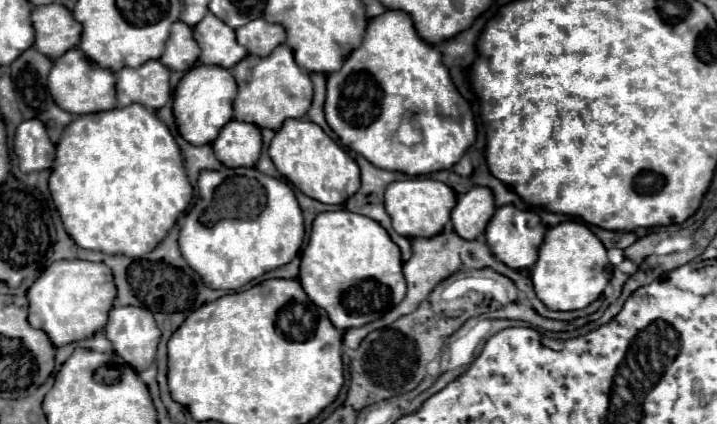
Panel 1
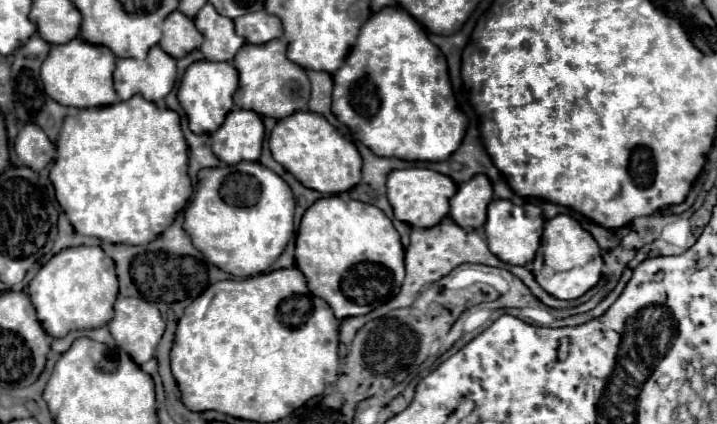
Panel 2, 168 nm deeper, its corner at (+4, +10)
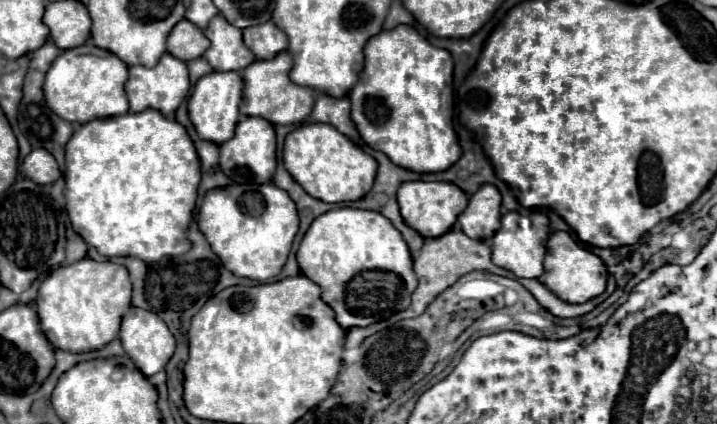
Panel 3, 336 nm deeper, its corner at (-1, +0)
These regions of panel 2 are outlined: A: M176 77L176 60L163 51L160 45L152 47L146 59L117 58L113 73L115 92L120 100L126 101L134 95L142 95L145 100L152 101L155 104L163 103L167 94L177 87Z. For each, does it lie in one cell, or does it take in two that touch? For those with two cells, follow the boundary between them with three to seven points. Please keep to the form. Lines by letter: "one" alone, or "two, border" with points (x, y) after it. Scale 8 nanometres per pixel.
A: one

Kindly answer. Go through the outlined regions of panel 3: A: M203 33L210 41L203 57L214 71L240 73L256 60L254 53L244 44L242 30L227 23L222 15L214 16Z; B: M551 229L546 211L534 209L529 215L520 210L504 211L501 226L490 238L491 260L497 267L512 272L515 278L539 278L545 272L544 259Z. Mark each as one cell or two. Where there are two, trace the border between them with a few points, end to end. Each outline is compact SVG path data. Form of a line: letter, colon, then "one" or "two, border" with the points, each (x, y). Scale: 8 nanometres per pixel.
A: one
B: one

